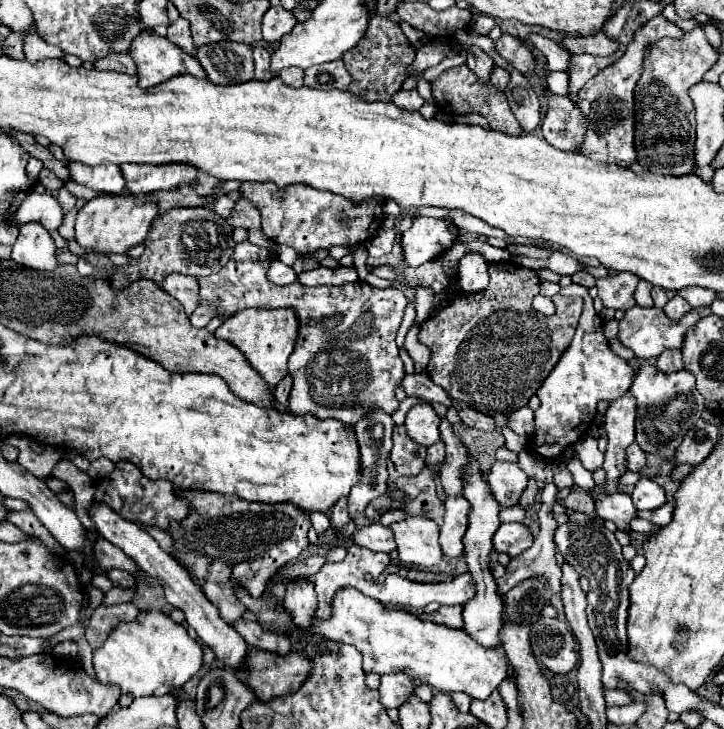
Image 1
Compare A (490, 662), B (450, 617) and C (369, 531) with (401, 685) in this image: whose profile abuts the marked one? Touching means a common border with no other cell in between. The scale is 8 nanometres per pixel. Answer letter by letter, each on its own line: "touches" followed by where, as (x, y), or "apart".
A: touches (401, 672)
B: apart
C: apart

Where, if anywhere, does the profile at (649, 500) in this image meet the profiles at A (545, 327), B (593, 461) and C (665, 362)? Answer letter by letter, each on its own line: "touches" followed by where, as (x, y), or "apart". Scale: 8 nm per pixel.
A: apart
B: apart
C: apart

